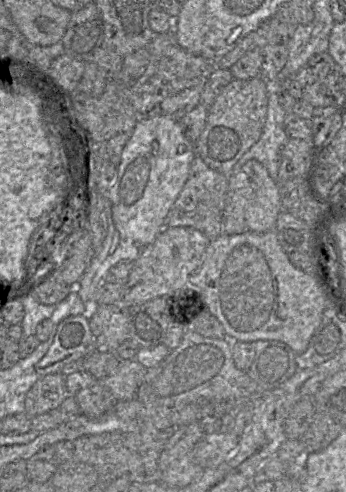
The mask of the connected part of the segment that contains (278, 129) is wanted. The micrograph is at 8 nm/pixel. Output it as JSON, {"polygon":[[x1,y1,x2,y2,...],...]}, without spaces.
{"polygon":[[270,88,265,124,258,141,235,163,232,172,238,172,249,160,257,160,277,181,280,165,280,151,289,138,285,130,286,112,279,98]]}

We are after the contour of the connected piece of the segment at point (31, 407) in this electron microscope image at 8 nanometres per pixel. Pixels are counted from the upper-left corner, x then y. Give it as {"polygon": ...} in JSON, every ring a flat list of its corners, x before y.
{"polygon":[[61,373,45,375,27,392,24,413,30,418,42,415,57,408,68,396,65,376]]}

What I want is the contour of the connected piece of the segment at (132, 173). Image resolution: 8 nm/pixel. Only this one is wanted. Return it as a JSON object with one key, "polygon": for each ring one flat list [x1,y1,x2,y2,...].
{"polygon":[[161,112,138,119,122,150,116,181,108,191,106,237,75,287,85,304,94,305,96,290,110,268,120,262,134,262,166,227,169,211,187,181,195,157,194,143,186,139,179,121]]}

